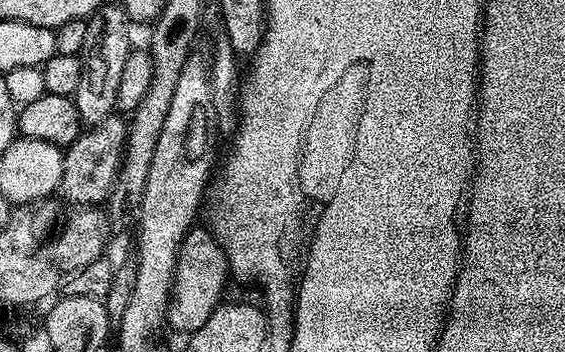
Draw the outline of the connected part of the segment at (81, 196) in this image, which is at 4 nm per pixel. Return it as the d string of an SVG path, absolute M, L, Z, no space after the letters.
M114 112L100 123L84 129L79 138L63 150L63 167L58 193L68 203L99 206L108 201L111 190L119 178L118 170L123 164L124 151L127 149L127 132L128 119L122 113Z

